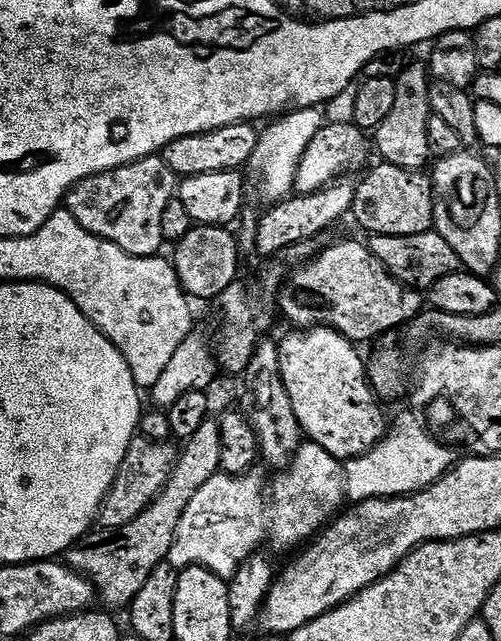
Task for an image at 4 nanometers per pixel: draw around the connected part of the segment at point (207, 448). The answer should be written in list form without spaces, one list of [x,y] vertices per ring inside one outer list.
[[[209,418],[206,422],[202,422],[201,428],[190,439],[183,441],[172,477],[168,479],[166,486],[158,494],[158,498],[154,498],[154,502],[150,502],[150,506],[146,506],[146,510],[142,510],[142,514],[138,514],[138,518],[134,518],[134,522],[126,522],[126,526],[121,528],[93,530],[68,549],[66,553],[68,567],[88,577],[93,588],[96,589],[97,597],[101,601],[104,599],[103,607],[105,609],[127,609],[134,602],[138,590],[142,590],[146,578],[150,578],[150,574],[154,574],[154,570],[159,564],[167,561],[170,546],[174,546],[174,538],[178,534],[178,522],[182,522],[182,514],[186,514],[186,506],[190,506],[190,498],[194,498],[194,494],[198,494],[198,490],[202,490],[202,486],[206,486],[206,482],[210,482],[210,478],[218,475],[221,458],[222,430],[220,422],[219,419]]]

